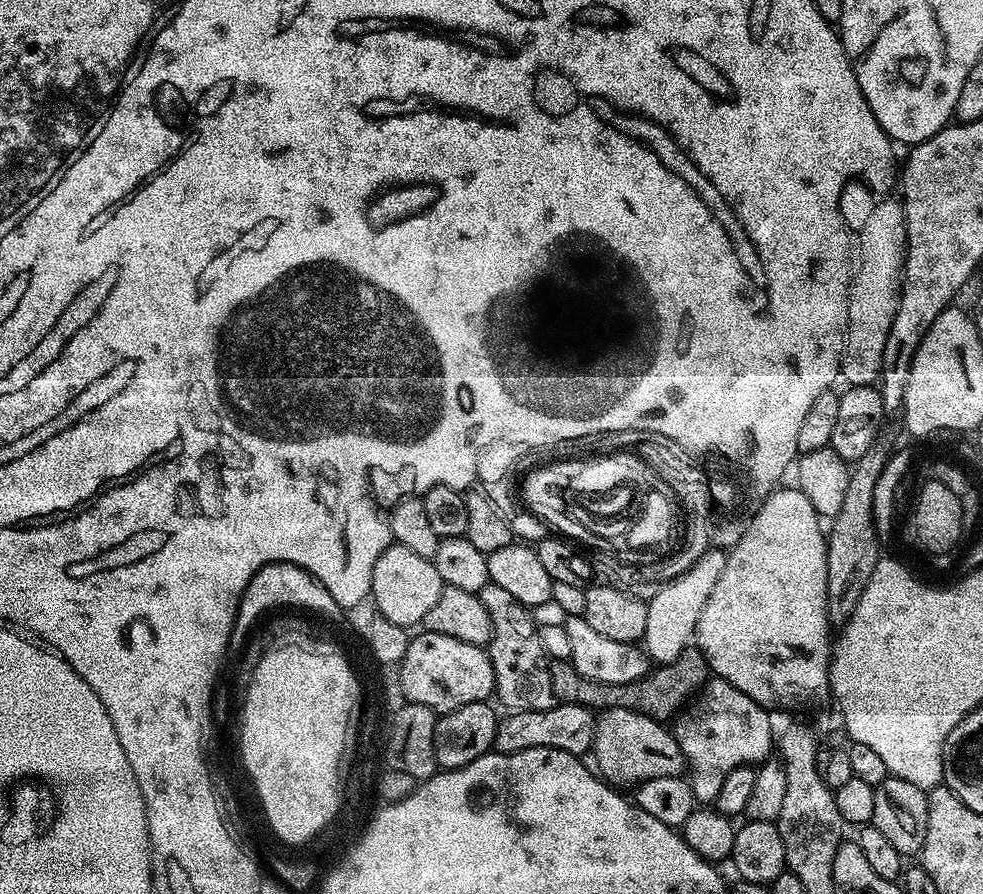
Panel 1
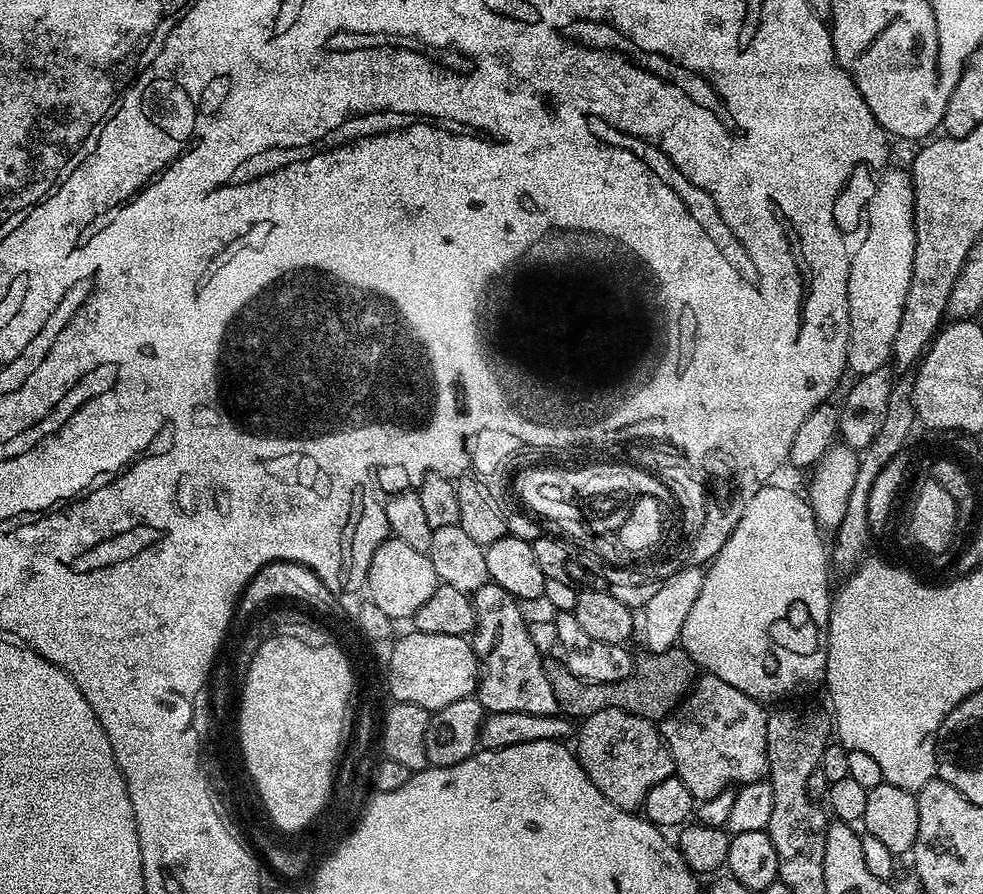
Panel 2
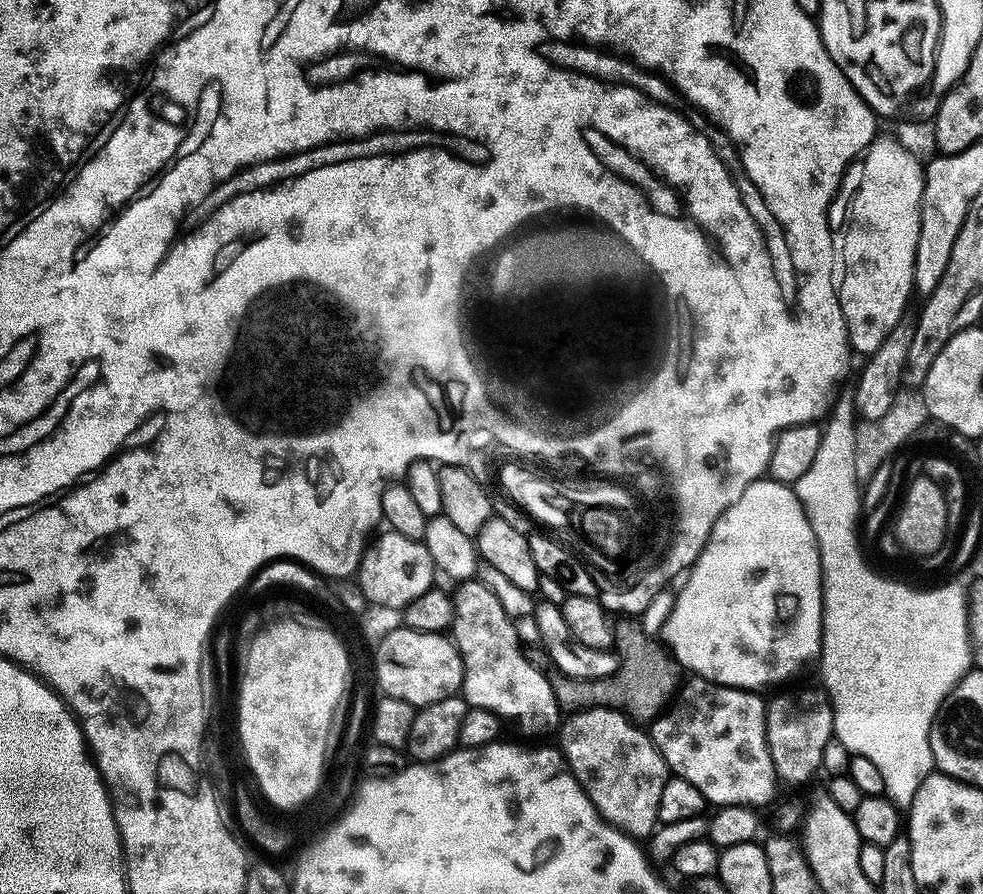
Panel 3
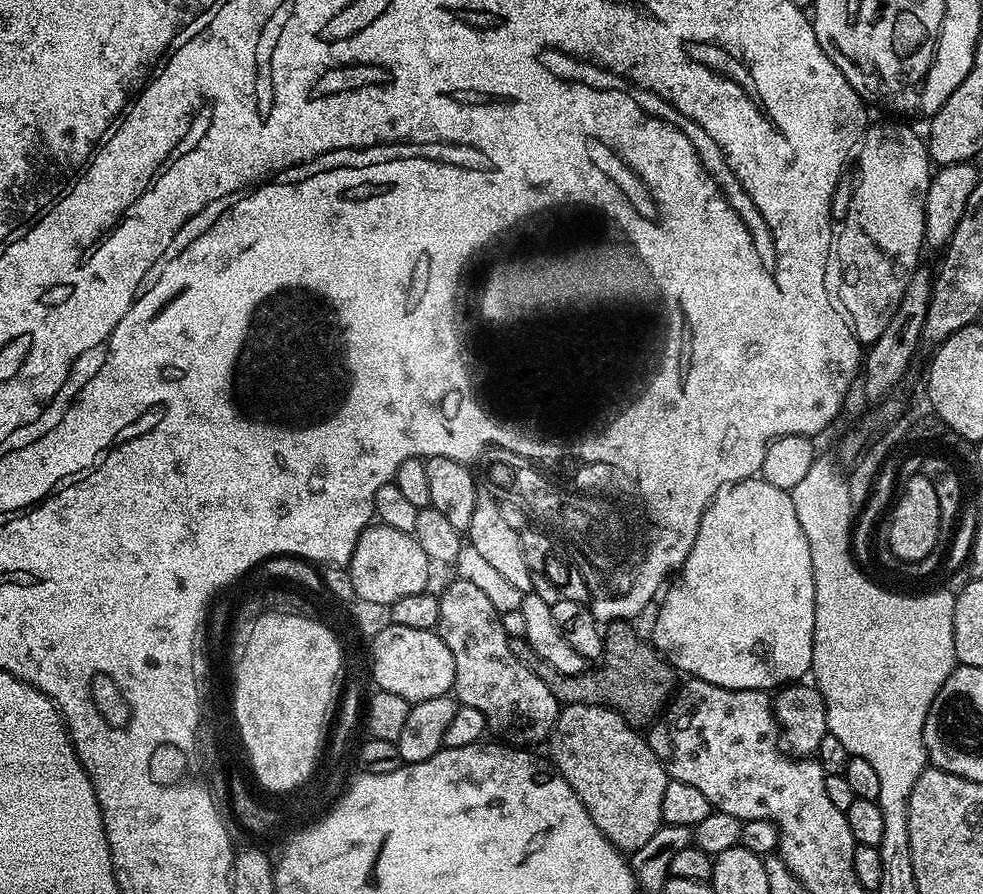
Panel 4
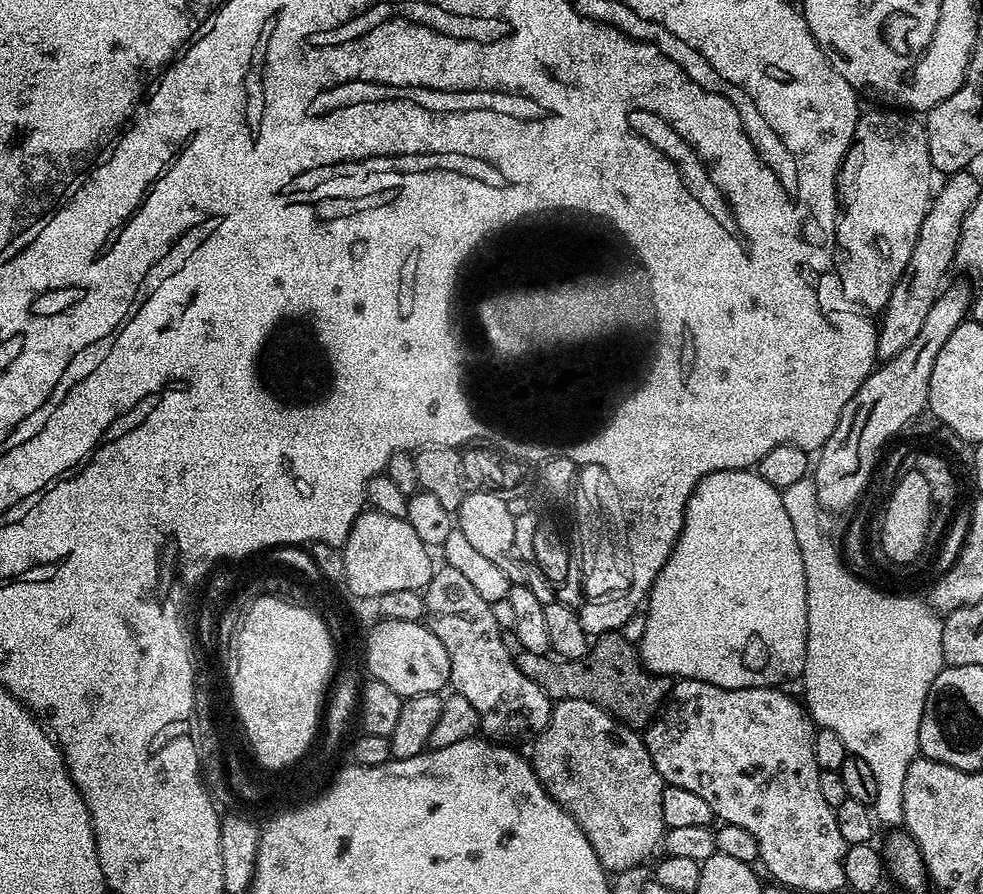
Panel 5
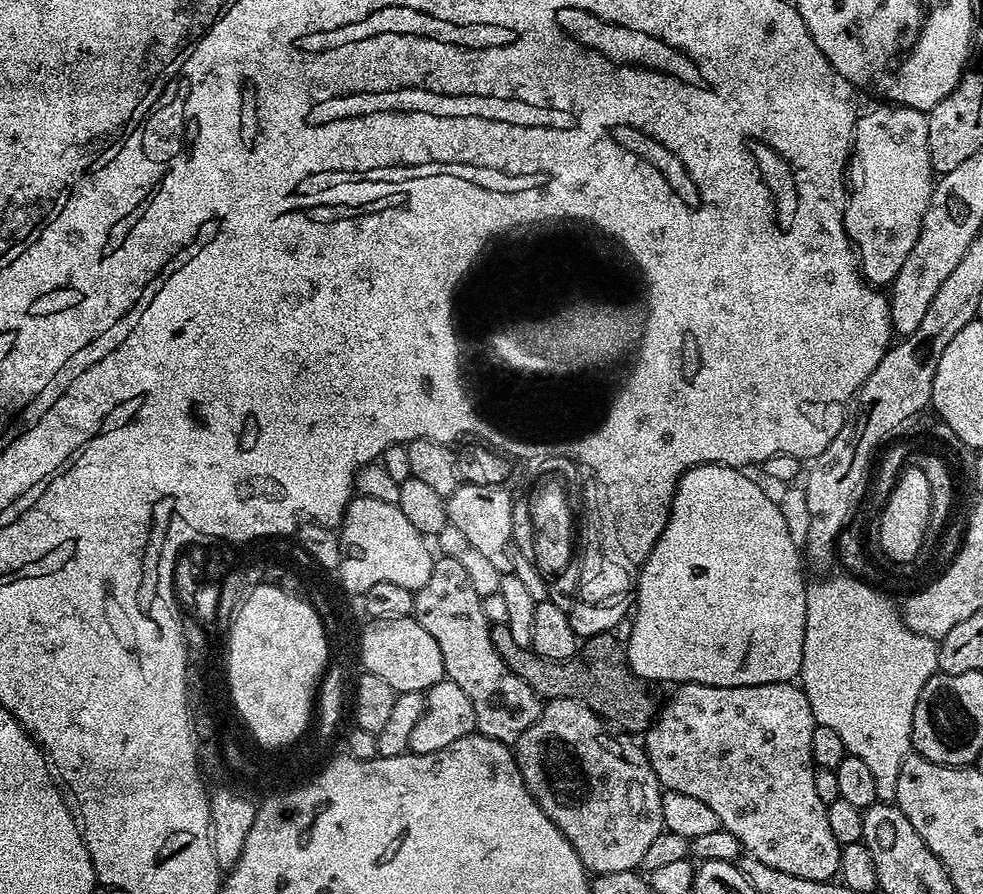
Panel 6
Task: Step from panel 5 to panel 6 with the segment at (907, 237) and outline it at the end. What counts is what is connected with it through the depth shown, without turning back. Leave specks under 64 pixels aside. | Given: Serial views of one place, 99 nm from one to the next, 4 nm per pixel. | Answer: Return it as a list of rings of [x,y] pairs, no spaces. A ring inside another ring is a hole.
[[[884,106],[872,108],[856,121],[856,135],[846,169],[846,203],[844,229],[858,257],[860,274],[873,286],[888,286],[902,270],[906,254],[914,250],[918,234],[922,230],[922,218],[928,209],[928,200],[934,187],[934,173],[930,162],[928,117],[913,108]]]

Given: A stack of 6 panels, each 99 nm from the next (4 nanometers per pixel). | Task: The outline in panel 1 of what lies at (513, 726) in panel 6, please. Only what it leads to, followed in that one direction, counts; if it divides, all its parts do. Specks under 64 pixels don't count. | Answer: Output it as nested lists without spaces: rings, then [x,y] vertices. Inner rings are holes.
[[[491,582],[478,595],[492,622],[492,640],[486,645],[486,651],[496,675],[495,699],[500,699],[505,709],[513,712],[550,710],[558,701],[550,690],[550,661],[542,650],[540,629],[533,622],[530,609],[503,586]]]

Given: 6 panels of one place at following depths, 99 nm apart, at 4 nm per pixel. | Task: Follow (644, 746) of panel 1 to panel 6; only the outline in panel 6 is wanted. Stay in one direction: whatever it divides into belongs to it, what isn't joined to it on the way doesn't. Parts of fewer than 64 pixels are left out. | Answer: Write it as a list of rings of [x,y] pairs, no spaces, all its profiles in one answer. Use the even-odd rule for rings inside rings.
[[[549,699],[541,707],[540,717],[514,742],[514,755],[530,794],[570,842],[585,869],[592,874],[631,872],[640,868],[650,842],[665,831],[662,789],[643,747],[639,743],[628,744],[619,756],[604,728],[605,721],[581,700]]]

